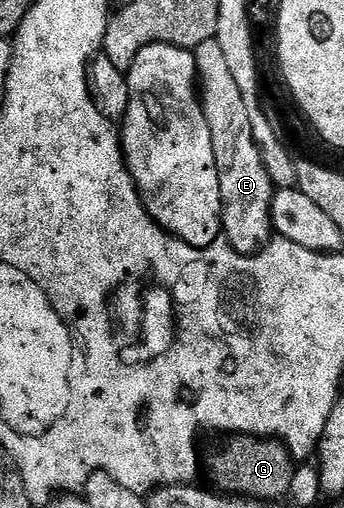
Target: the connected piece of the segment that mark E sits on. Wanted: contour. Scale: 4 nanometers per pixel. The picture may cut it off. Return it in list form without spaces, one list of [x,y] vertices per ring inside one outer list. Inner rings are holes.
[[[219,41],[201,42],[193,49],[195,70],[201,81],[201,99],[205,122],[209,122],[209,134],[213,138],[213,154],[217,174],[221,182],[223,199],[222,235],[242,256],[254,256],[261,248],[267,247],[273,236],[271,226],[271,200],[277,191],[271,182],[267,164],[253,138],[249,126],[249,110],[245,110],[245,98],[225,62]]]

